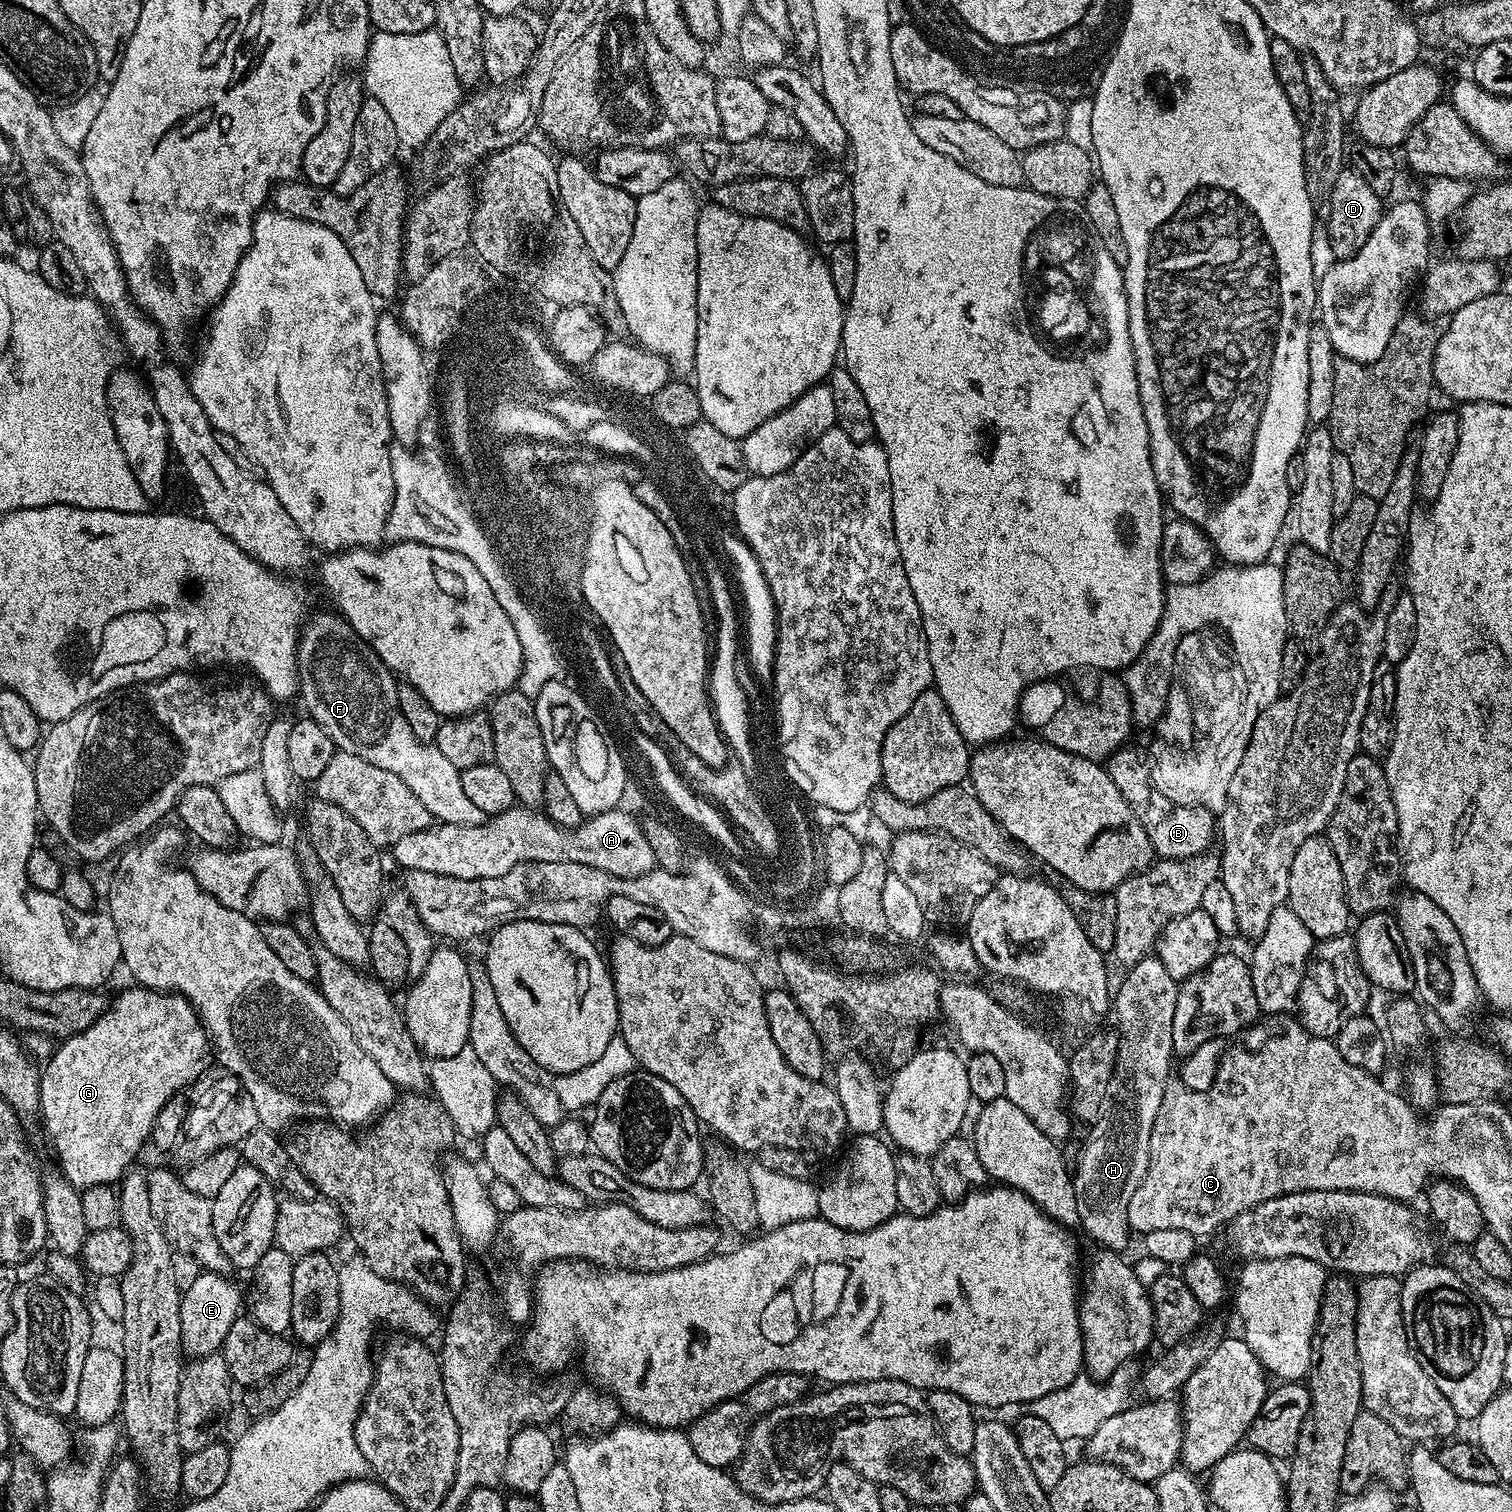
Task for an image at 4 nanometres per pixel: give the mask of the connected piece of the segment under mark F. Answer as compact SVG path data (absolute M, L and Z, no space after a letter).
M320 612L313 620L311 617L303 625L300 643L296 645L298 696L308 707L307 715L330 734L339 751L358 754L358 758L366 758L366 762L374 762L374 766L382 766L382 770L402 778L414 798L430 810L433 821L481 824L486 817L462 791L460 769L446 759L435 743L418 739L410 730L410 722L406 722L398 702L397 677L382 663L380 655L357 636L348 621L332 612Z

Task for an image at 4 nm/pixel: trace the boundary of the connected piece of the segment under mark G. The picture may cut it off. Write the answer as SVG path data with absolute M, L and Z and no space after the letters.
M131 987L125 992L118 993L116 1000L114 996L108 1009L100 1015L98 1022L94 1022L94 1026L90 1026L90 1030L82 1030L82 1034L74 1034L68 1040L63 1041L52 1055L47 1057L45 1064L48 1065L43 1065L40 1074L40 1111L38 1116L39 1119L44 1119L44 1132L48 1135L53 1150L56 1151L56 1160L60 1163L59 1171L77 1190L93 1188L99 1184L115 1185L124 1173L135 1165L132 1163L135 1162L140 1147L149 1143L154 1118L158 1118L158 1110L162 1110L162 1106L166 1106L166 1102L170 1102L170 1098L179 1096L188 1090L184 1088L190 1087L207 1070L208 1059L211 1061L214 1056L208 1031L201 1024L195 1006L187 998L177 996L175 992L157 992L155 988Z

